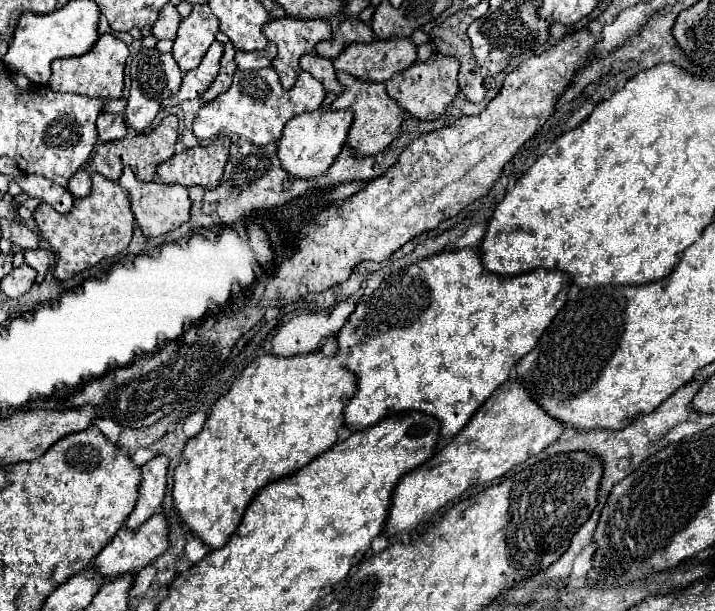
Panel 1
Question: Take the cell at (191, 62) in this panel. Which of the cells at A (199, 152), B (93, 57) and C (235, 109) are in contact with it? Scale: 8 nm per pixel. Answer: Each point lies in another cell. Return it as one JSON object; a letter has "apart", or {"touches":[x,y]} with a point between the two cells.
{"A":"apart","B":"apart","C":"apart"}

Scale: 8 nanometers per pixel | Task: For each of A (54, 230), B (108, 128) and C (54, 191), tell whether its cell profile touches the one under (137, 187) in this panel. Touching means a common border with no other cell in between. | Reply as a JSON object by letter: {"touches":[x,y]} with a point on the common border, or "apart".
{"A":{"touches":[130,200]},"B":"apart","C":"apart"}

